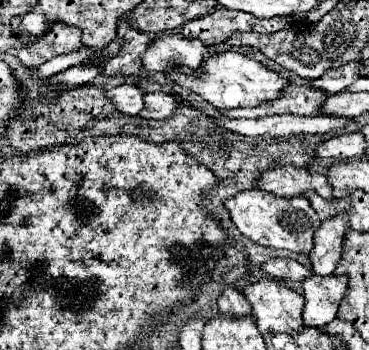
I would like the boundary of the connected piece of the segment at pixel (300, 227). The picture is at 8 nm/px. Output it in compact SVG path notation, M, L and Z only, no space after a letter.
M247 189L237 193L233 199L225 201L227 211L231 213L233 223L237 229L249 237L251 241L271 247L271 249L287 249L291 253L305 253L309 255L313 247L313 235L317 225L321 225L315 209L309 205L305 197L293 197L293 199L283 199L273 193L267 193L263 189Z

